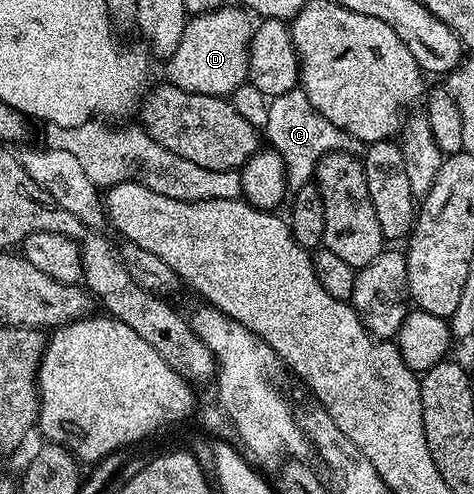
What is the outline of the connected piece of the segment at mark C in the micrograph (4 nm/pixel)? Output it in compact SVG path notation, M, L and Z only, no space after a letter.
M297 86L288 93L279 94L269 101L267 107L264 136L267 143L283 158L289 191L294 192L313 181L316 164L324 153L351 149L352 139L349 135L317 112L308 101L308 94L301 87Z

